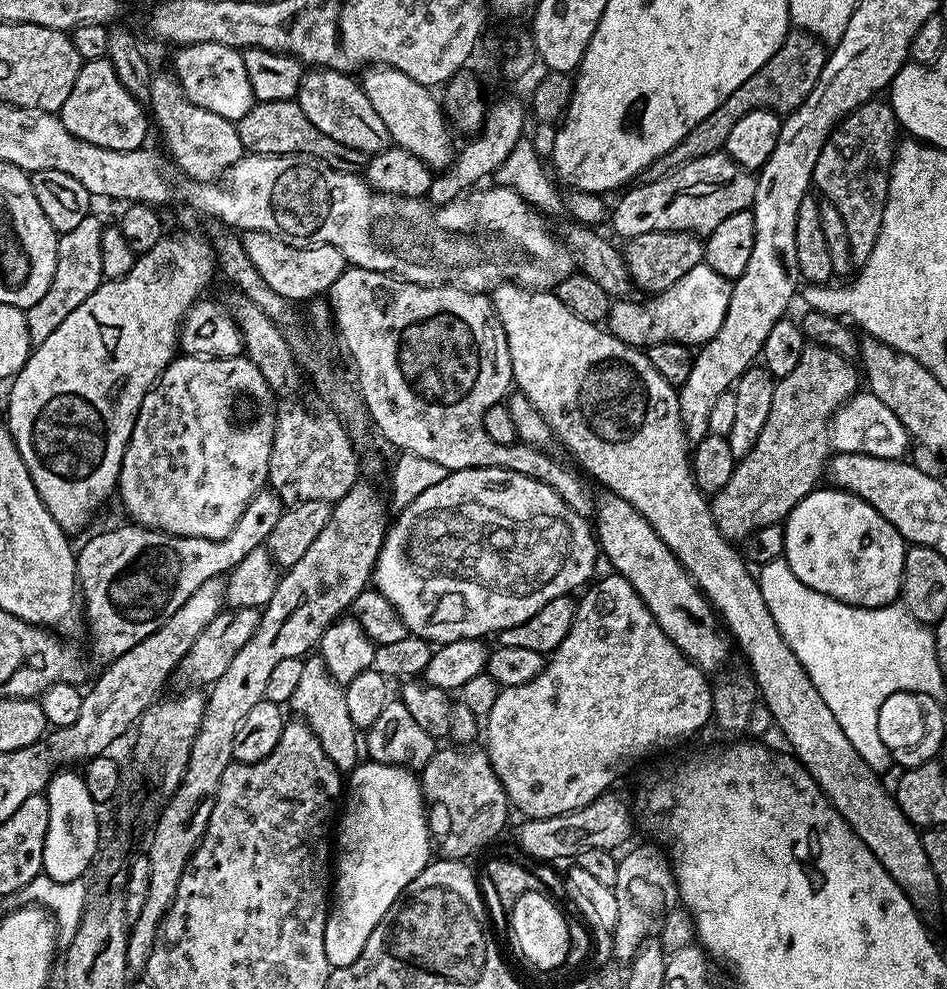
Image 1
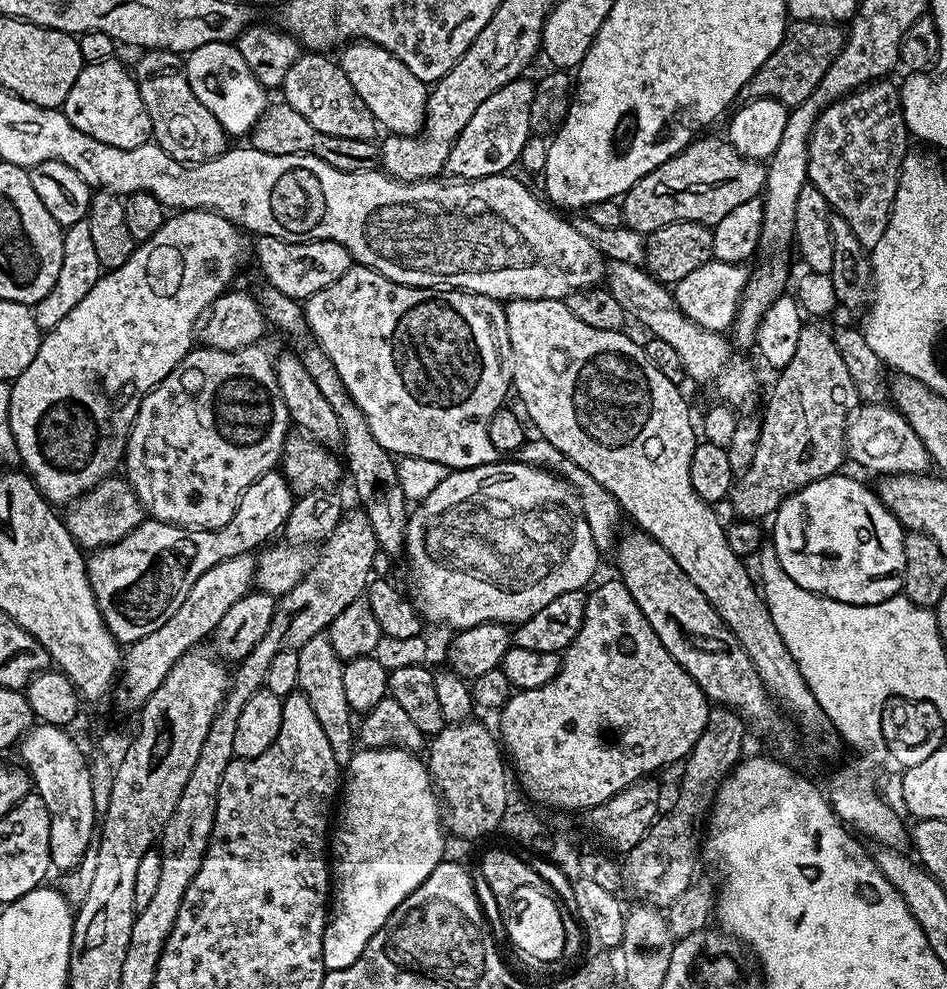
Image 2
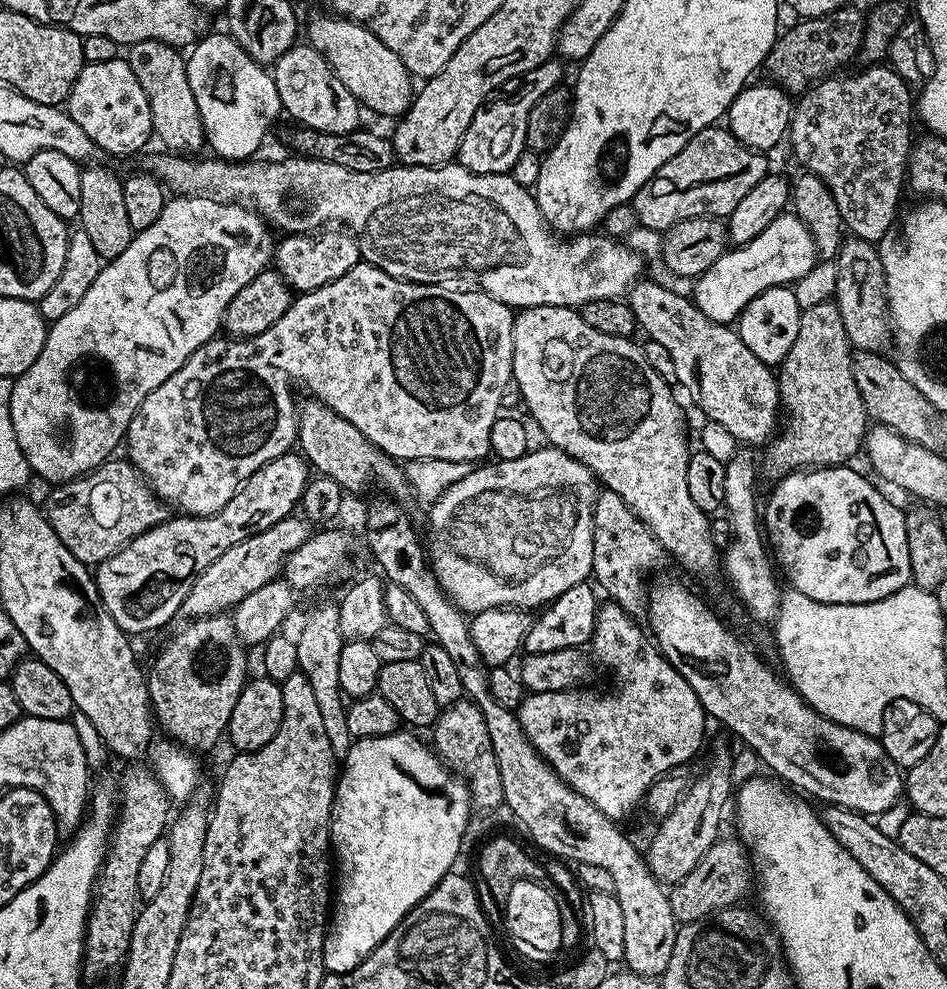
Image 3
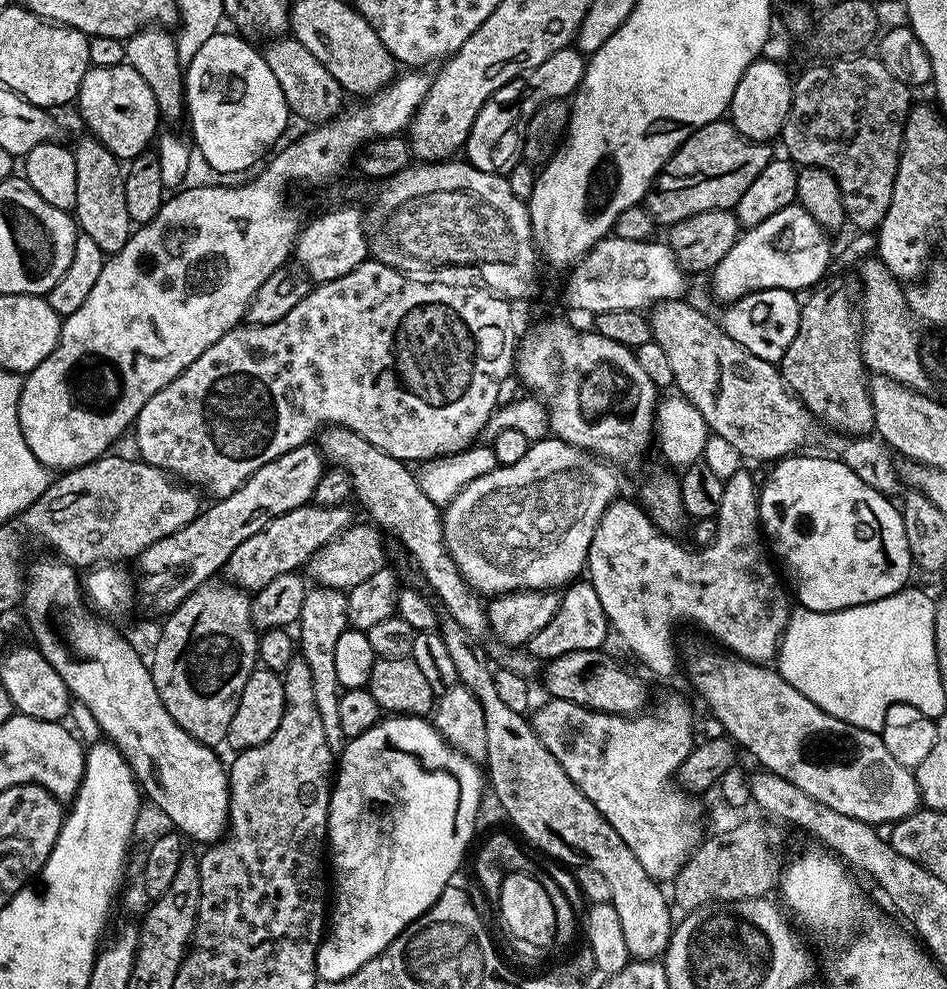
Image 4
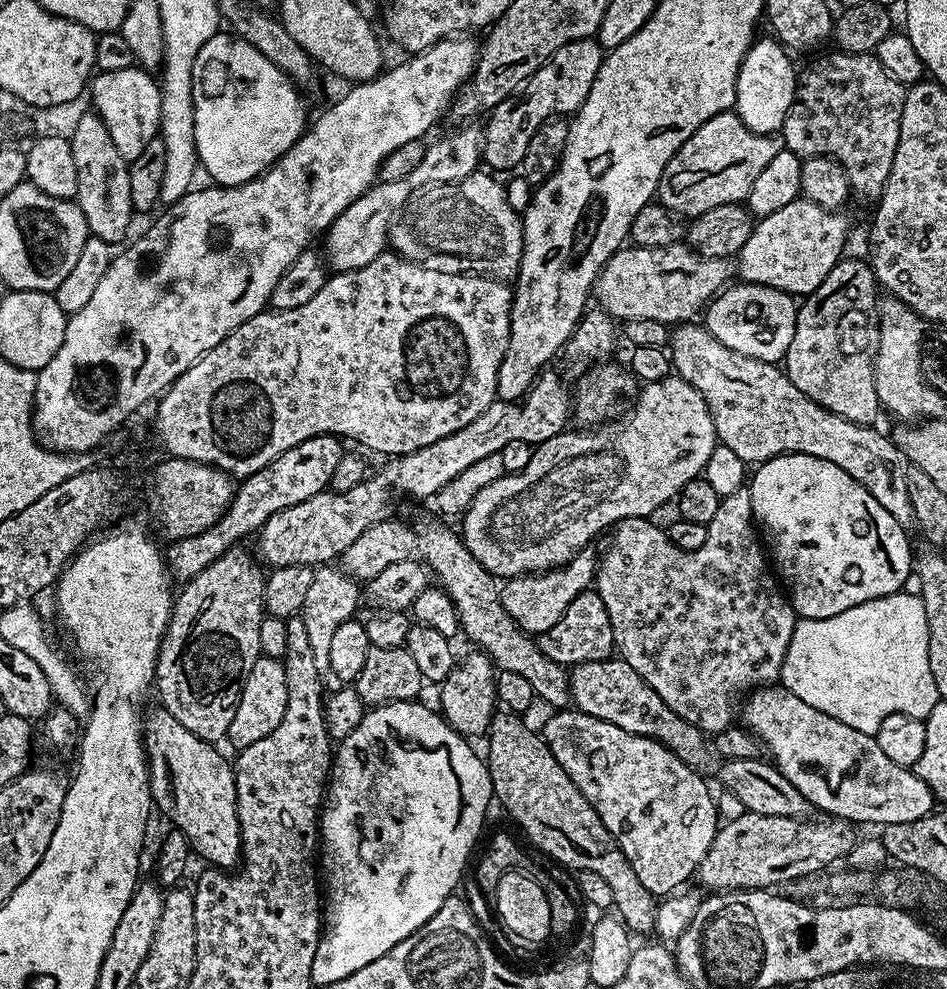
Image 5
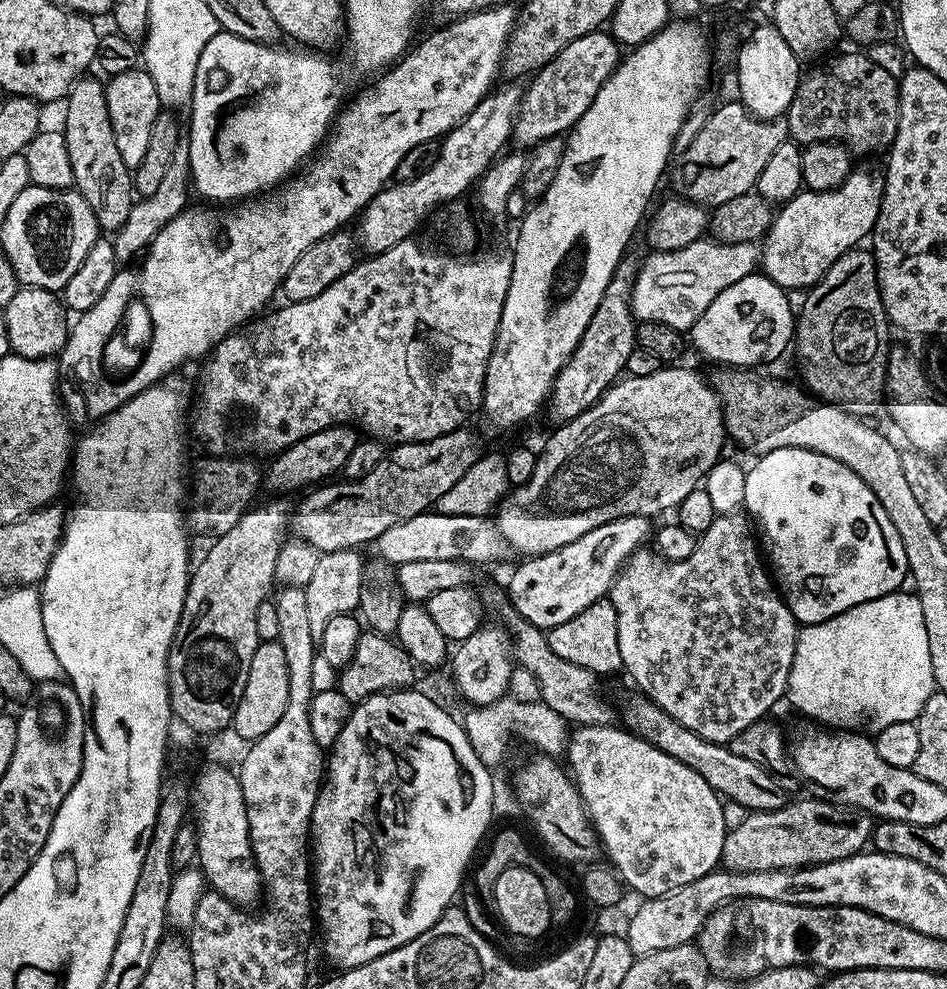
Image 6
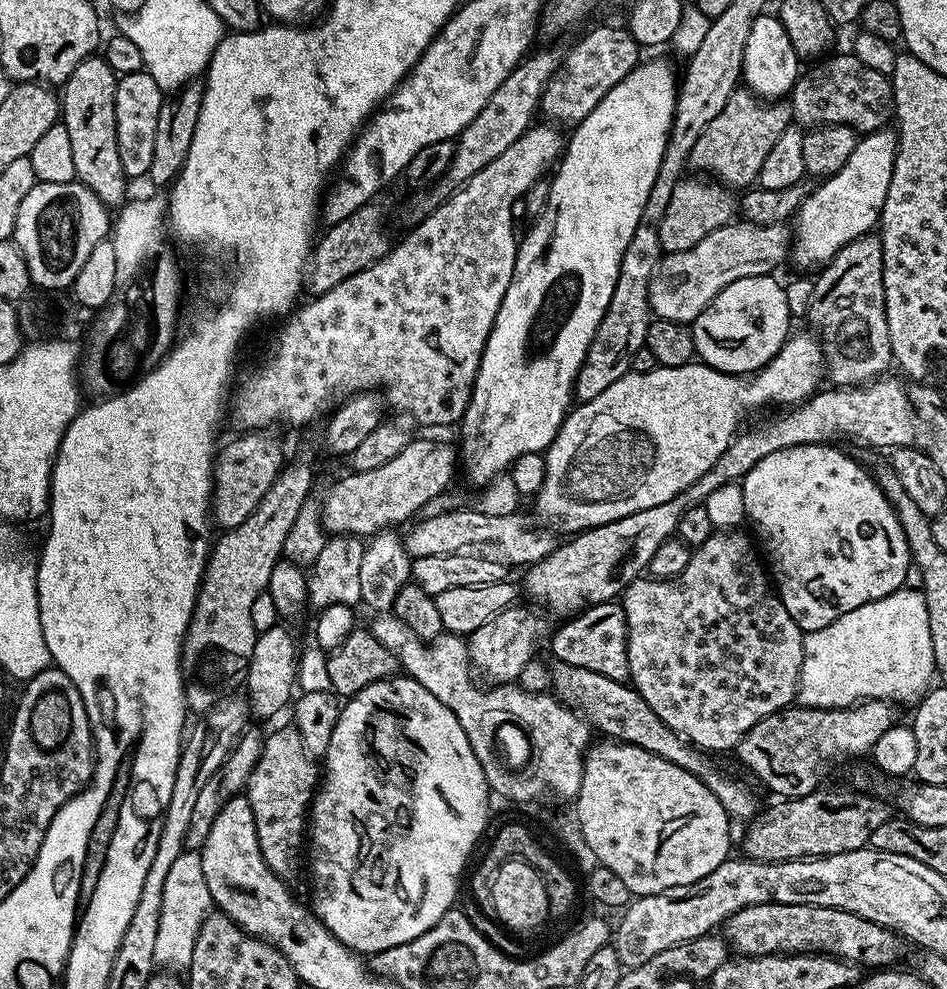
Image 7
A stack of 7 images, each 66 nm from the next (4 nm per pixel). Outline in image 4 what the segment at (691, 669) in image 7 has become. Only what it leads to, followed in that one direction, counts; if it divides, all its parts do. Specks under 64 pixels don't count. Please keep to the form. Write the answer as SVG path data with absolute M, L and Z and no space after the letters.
M741 470L724 482L722 506L714 517L716 540L703 545L699 550L683 548L676 541L679 539L661 532L660 527L652 523L647 511L633 500L617 498L612 501L594 530L594 538L588 551L586 579L598 593L611 631L615 635L617 632L621 642L656 676L672 676L676 672L672 635L683 620L697 624L706 635L713 636L724 647L721 649L742 660L748 660L752 664L775 661L780 650L780 639L784 637L788 625L790 596L786 588L784 593L784 588L772 569L773 561L762 539L758 480L747 470Z

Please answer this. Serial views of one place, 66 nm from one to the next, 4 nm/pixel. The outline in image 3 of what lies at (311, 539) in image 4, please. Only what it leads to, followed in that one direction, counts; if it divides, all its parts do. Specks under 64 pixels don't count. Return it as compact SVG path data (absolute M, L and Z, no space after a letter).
M293 514L282 522L274 522L266 530L230 546L226 554L218 554L202 574L194 582L190 594L182 602L179 615L185 616L185 621L191 622L201 620L204 616L219 616L235 609L246 594L254 594L254 590L259 590L266 586L266 582L277 579L284 566L284 557L294 554L298 546L302 546L310 535L309 521L303 515Z

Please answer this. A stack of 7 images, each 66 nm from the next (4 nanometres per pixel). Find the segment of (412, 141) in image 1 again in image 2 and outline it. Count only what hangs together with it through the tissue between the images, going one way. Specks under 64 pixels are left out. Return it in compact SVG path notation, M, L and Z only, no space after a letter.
M349 42L339 49L338 63L354 86L359 98L369 107L370 114L385 133L414 136L423 129L428 107L429 85L414 78L390 50L367 42Z

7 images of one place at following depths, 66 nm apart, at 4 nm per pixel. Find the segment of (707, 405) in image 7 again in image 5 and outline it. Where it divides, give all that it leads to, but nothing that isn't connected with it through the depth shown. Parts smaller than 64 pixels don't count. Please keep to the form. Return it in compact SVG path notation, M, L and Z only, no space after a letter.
M673 374L667 376L665 380L659 380L653 384L644 384L639 389L634 403L636 405L633 406L632 413L625 420L613 419L611 422L605 422L593 427L591 430L576 430L580 432L565 430L559 432L554 438L535 445L532 449L532 457L526 466L526 470L509 472L502 475L496 481L490 482L484 489L478 491L477 496L473 498L462 515L462 521L464 521L462 539L470 550L472 557L491 576L497 578L527 576L537 572L547 572L549 568L558 568L561 564L567 564L583 548L589 547L593 543L591 540L603 528L605 530L611 529L613 526L619 524L621 520L627 518L627 516L651 517L653 515L652 512L658 511L667 500L669 502L675 501L680 495L682 486L686 486L686 482L697 479L703 473L706 462L710 462L710 454L715 450L718 441L716 439L716 431L714 430L714 418L710 418L710 410L702 398L702 394L698 394L698 390L694 390L694 386L690 386L690 382L681 380L679 376Z

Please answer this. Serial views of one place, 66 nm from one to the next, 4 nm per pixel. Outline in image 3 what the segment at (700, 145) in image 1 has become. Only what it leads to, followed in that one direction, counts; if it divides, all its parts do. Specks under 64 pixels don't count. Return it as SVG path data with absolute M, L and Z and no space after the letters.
M845 6L834 10L825 16L810 16L797 19L793 28L785 27L776 37L776 43L768 49L768 57L762 62L763 71L768 71L771 83L777 84L789 94L803 94L818 80L825 79L829 74L835 73L843 64L851 62L859 53L860 46L864 41L865 13L856 8Z

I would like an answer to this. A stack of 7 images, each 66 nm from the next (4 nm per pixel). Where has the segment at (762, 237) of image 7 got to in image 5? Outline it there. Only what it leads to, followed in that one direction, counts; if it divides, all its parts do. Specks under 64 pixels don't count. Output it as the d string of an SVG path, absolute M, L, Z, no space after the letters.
M684 242L671 244L669 248L624 246L604 263L604 269L598 274L594 285L594 300L599 307L620 322L654 318L663 324L675 326L691 321L695 317L692 315L700 307L701 311L729 283L728 264L727 259L699 256Z

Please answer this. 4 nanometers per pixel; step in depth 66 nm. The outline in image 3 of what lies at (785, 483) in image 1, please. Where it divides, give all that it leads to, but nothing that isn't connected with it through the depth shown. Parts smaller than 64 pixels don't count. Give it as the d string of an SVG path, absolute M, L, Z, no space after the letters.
M824 300L818 306L810 306L801 311L798 338L794 338L794 346L790 346L786 358L778 365L780 407L786 415L774 439L763 449L763 452L765 451L764 456L762 452L763 475L765 472L766 475L772 476L771 478L779 478L789 476L791 472L811 468L844 466L851 461L848 459L855 452L861 451L864 435L870 427L870 417L864 409L862 394L858 394L858 386L854 386L853 355L854 349L848 342L846 326L842 326L842 314L835 302Z

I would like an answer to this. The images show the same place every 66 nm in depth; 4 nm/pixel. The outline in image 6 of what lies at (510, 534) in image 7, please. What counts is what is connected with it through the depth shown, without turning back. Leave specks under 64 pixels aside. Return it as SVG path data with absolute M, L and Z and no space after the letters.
M432 510L392 526L374 541L372 548L378 557L393 566L423 559L462 559L470 564L484 564L502 560L512 552L493 519L486 516L444 515Z

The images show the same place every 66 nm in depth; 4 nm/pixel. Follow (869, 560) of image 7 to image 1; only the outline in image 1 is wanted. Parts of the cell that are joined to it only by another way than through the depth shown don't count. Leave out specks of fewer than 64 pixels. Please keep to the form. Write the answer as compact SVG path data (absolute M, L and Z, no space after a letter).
M831 486L817 487L809 496L802 498L802 502L792 508L784 524L783 559L788 561L790 570L794 570L806 586L841 600L843 604L855 604L858 608L882 608L899 597L905 551L905 540L874 506Z

